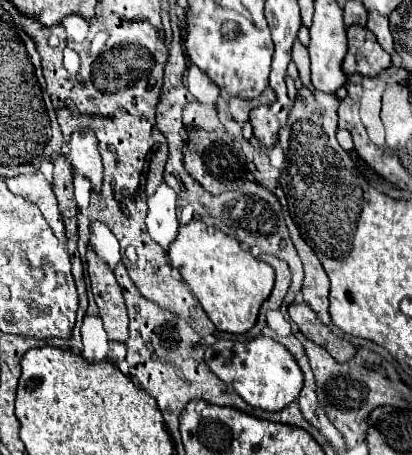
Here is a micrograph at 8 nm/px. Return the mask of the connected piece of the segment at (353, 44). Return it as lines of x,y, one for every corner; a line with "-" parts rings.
350,26
348,28
348,56
344,58
344,70
348,74
364,74
364,76
378,76
380,72
384,72
386,68
390,68
390,54
384,52
384,48
376,42
374,34
364,28
364,26

